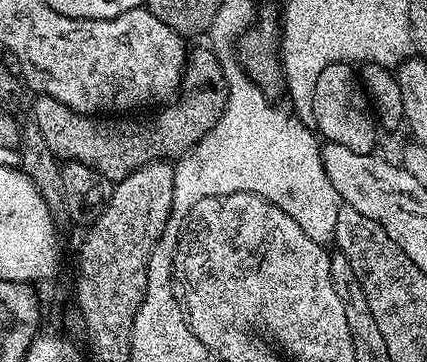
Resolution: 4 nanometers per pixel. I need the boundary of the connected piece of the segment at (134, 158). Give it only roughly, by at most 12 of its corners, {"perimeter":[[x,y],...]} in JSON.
{"perimeter":[[192,47],[181,95],[152,120],[48,96],[33,127],[60,161],[118,182],[184,156],[221,118],[227,83]]}

